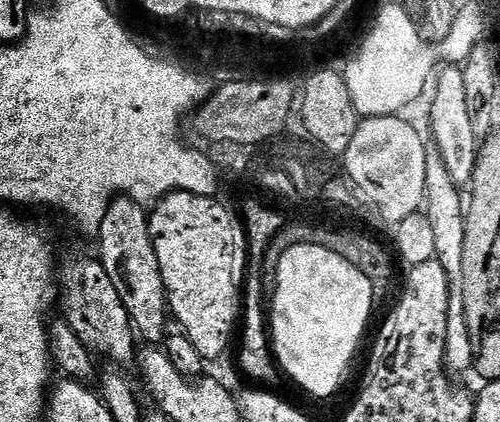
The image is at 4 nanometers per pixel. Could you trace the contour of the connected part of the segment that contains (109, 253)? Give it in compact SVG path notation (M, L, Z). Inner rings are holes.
M118 196L112 201L109 211L105 211L105 219L97 234L99 240L98 260L103 262L105 271L109 271L109 279L113 279L113 287L121 297L125 309L129 311L131 323L138 336L147 341L146 344L157 345L166 338L166 324L169 320L167 304L167 288L161 279L161 267L157 263L155 243L149 231L149 213L144 206L137 204L132 197Z

